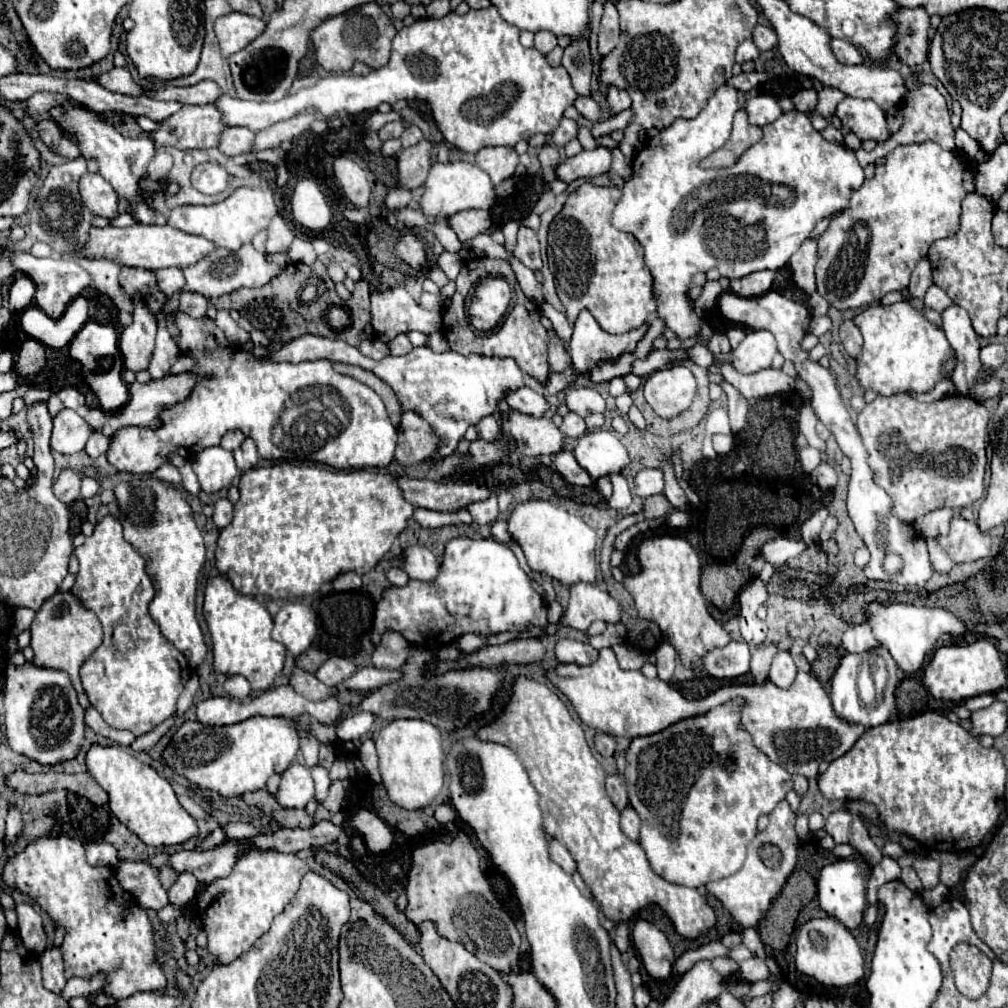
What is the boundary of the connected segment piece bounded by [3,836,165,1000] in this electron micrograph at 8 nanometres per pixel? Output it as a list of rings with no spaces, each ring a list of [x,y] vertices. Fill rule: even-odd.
[[[51,836],[41,838],[35,844],[29,844],[21,854],[11,858],[5,864],[3,880],[17,888],[19,892],[31,896],[41,908],[47,910],[47,914],[67,930],[65,940],[61,944],[63,960],[65,960],[65,976],[93,976],[97,972],[105,972],[109,982],[105,984],[105,990],[121,1000],[129,998],[137,990],[151,990],[151,992],[163,992],[165,990],[165,974],[161,972],[161,966],[155,964],[155,942],[153,942],[153,930],[147,918],[147,912],[127,894],[121,890],[117,878],[113,876],[115,870],[107,866],[89,866],[85,860],[85,846],[77,842],[77,838],[69,836]]]

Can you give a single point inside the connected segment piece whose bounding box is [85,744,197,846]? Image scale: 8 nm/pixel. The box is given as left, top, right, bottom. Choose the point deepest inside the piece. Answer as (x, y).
(142, 800)

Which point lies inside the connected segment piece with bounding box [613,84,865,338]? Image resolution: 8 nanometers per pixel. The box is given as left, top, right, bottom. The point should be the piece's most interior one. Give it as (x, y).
(805, 178)

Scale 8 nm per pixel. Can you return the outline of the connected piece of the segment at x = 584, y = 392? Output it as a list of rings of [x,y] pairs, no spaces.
[[[569,388],[565,392],[565,404],[569,412],[575,412],[579,416],[589,416],[605,410],[605,400],[593,388]]]

